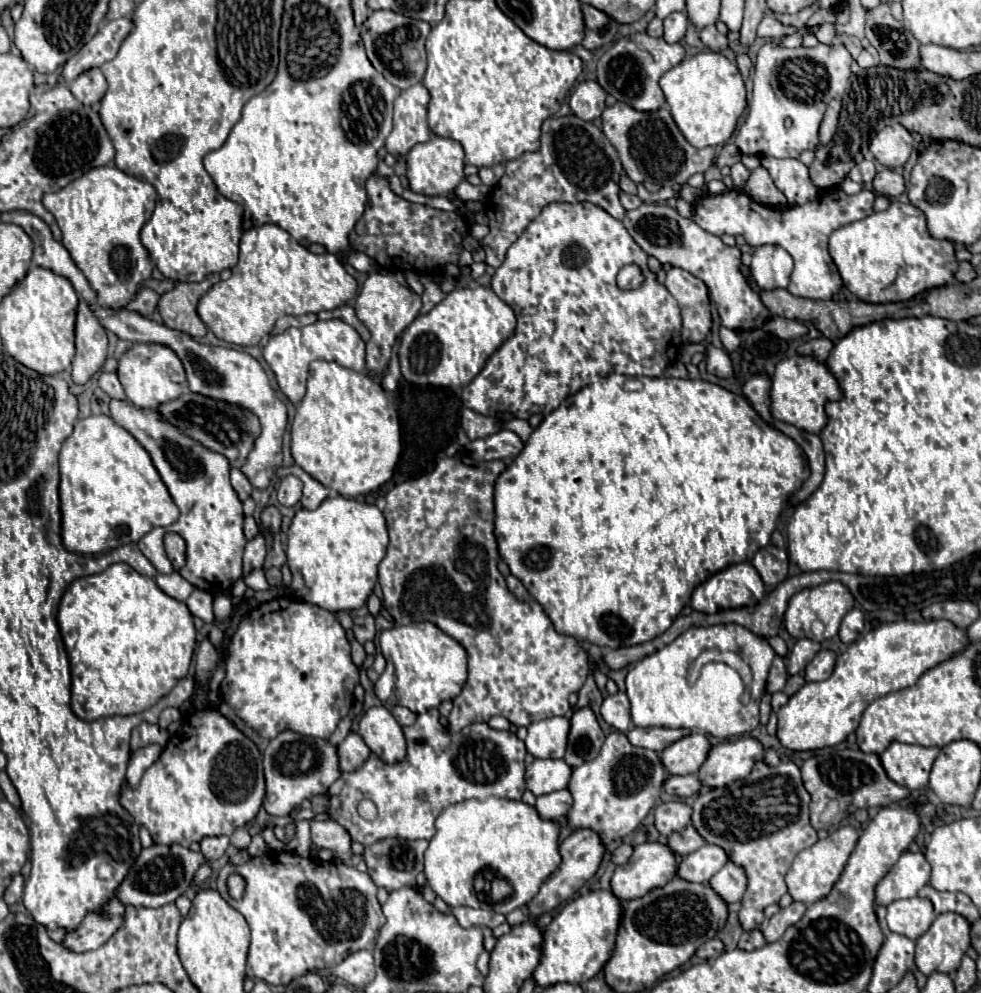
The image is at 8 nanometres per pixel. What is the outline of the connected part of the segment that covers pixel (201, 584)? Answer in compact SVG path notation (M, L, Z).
M110 399L110 417L136 437L136 441L148 451L158 469L162 481L166 483L174 503L180 509L180 517L168 529L156 529L146 533L138 547L152 561L158 573L172 573L174 567L164 551L164 533L174 531L186 541L186 565L178 573L190 581L194 587L208 593L224 593L242 577L242 553L246 537L242 533L244 513L238 493L230 485L230 463L224 455L198 445L192 437L178 433L174 425L162 421L156 409L140 409L128 401Z

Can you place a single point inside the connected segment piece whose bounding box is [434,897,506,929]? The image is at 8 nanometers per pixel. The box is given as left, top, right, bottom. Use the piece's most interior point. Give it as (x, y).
(467, 917)

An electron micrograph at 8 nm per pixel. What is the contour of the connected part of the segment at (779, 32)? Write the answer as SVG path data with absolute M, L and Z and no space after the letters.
M762 21L758 27L758 37L764 37L764 39L778 39L778 37L792 35L792 33L796 33L796 29L786 27L780 21Z

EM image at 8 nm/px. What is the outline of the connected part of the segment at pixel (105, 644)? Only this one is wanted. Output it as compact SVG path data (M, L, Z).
M114 563L110 565L106 571L96 573L96 575L86 575L80 577L76 581L72 581L68 585L68 589L62 595L60 601L60 611L58 611L58 625L60 625L60 633L70 657L70 673L71 673L71 709L84 721L94 721L100 717L112 717L112 715L136 715L146 711L148 707L152 707L160 697L168 695L170 689L188 675L190 669L190 661L194 655L194 645L196 645L196 629L192 623L192 613L188 611L188 607L182 601L176 601L172 597L168 597L162 589L158 589L158 585L154 583L152 577L144 577L140 573L136 573L130 565L126 563Z

